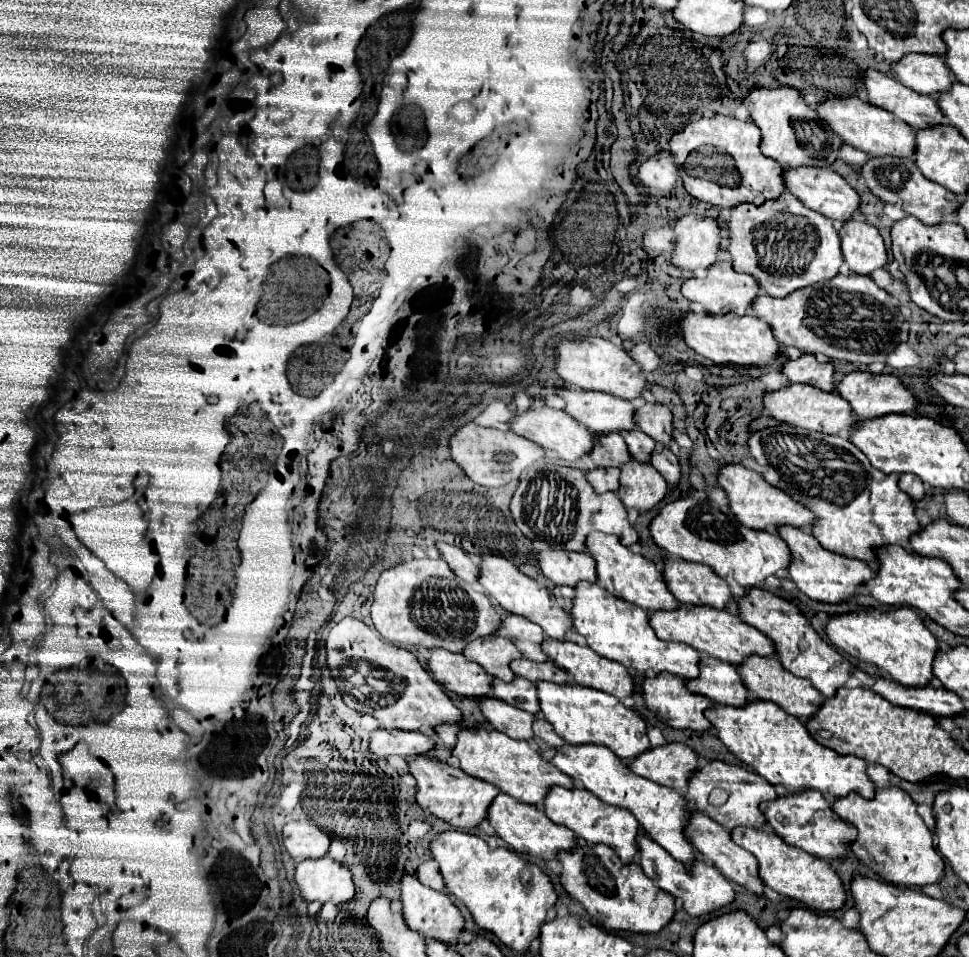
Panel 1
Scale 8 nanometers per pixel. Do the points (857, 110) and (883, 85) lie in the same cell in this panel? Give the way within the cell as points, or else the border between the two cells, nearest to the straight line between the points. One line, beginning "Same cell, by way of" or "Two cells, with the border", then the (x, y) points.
Two cells, with the border (864, 98), (871, 104), (874, 104), (875, 106), (878, 106), (879, 108), (882, 108), (883, 110), (890, 112), (899, 120), (906, 122), (915, 131)

